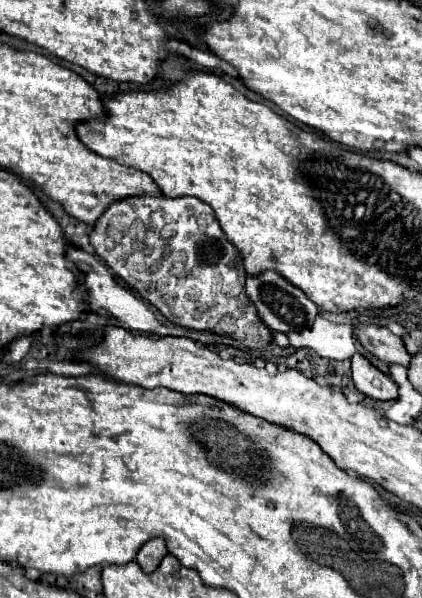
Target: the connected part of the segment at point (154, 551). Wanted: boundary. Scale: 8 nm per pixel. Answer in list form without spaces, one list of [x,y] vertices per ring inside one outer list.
[[[156,537],[156,539],[150,539],[148,543],[144,543],[140,547],[140,551],[136,555],[136,561],[138,561],[138,565],[142,567],[144,573],[152,573],[166,555],[168,555],[168,551],[166,551],[164,539]]]

